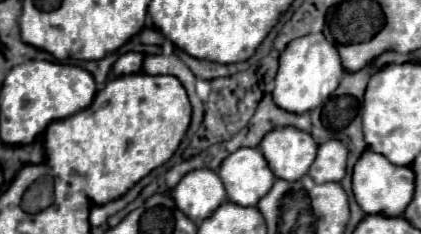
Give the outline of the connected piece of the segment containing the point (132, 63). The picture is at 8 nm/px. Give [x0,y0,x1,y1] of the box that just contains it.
[113,52,145,76]

